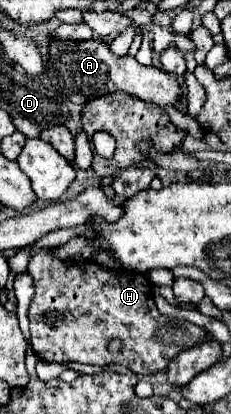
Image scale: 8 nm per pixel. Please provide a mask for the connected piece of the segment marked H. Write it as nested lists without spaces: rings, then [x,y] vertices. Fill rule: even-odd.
[[[41,248],[29,260],[29,274],[35,282],[35,298],[29,306],[29,320],[31,320],[31,344],[39,360],[43,362],[81,362],[81,364],[123,364],[131,368],[131,372],[139,376],[157,374],[167,370],[167,364],[183,350],[193,348],[201,342],[211,340],[209,332],[201,330],[199,326],[191,324],[189,320],[179,320],[171,316],[159,314],[153,294],[151,282],[145,274],[129,272],[129,268],[103,268],[93,260],[87,262],[71,262],[53,256],[55,248]],[[121,340],[121,352],[109,352],[109,342]]]

